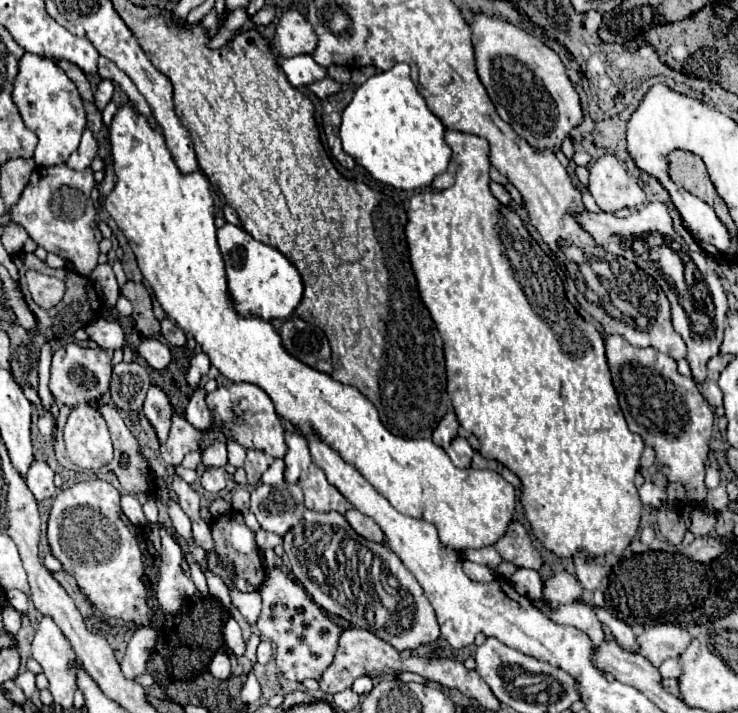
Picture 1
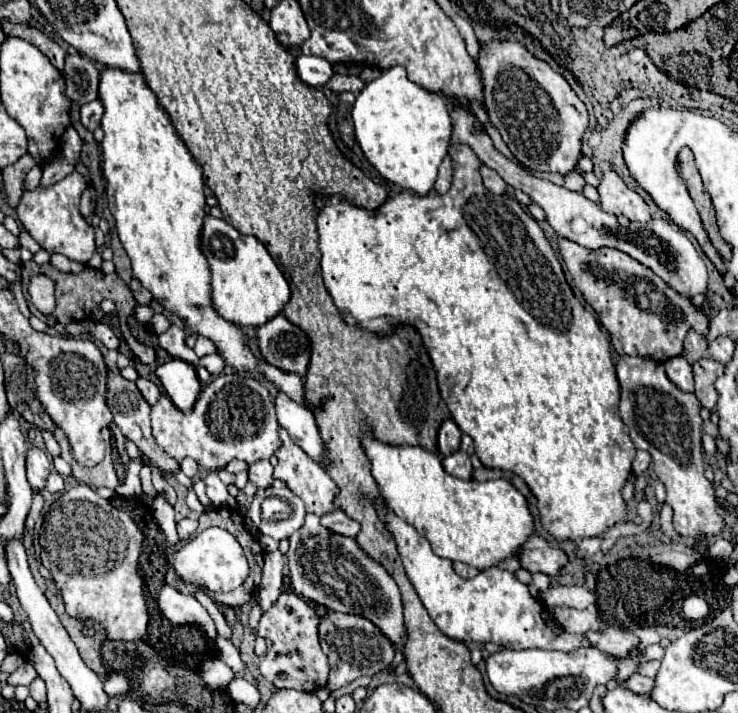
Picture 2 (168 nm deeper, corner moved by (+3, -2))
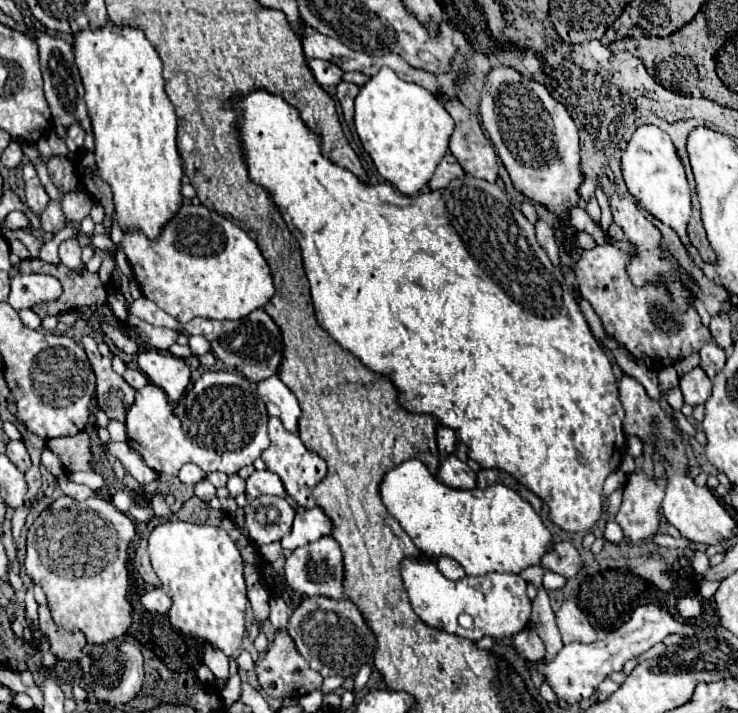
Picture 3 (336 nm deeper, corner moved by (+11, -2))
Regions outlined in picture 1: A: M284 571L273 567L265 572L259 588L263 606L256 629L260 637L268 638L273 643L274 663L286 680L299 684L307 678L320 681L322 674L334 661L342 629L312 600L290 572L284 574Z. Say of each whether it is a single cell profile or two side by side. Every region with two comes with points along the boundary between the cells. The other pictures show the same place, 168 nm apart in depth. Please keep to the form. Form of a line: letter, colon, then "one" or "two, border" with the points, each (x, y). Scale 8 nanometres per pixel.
A: one

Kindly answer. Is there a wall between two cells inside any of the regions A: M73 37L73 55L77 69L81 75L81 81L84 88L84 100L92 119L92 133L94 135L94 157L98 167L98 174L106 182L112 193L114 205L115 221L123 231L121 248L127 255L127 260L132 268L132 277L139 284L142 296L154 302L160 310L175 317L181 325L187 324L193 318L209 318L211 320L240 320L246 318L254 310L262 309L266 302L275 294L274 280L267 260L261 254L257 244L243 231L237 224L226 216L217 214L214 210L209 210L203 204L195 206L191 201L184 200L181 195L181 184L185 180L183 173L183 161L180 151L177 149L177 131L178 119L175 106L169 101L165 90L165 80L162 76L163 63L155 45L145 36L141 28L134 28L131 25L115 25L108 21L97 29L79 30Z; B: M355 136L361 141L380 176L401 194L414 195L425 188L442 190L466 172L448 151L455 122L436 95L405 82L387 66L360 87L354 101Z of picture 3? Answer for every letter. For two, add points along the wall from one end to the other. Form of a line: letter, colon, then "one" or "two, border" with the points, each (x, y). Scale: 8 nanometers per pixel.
A: two, border (185, 200), (162, 226), (155, 239), (149, 237), (135, 226), (130, 226), (123, 231)
B: two, border (448, 151), (438, 162), (428, 180), (427, 187)

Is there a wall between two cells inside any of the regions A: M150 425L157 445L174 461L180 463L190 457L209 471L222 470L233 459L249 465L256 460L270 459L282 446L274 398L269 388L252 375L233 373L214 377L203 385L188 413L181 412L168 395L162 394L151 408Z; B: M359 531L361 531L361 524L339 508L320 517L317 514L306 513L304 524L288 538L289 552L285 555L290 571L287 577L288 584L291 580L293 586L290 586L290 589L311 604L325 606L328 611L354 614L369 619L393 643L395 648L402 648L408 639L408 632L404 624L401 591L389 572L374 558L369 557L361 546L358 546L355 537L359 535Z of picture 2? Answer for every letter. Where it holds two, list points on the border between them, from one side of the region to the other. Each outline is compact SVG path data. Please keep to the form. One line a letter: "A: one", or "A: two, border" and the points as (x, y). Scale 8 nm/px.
A: one
B: two, border (320, 517), (320, 523), (328, 529), (354, 538)

